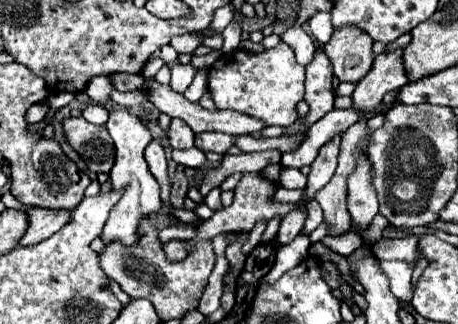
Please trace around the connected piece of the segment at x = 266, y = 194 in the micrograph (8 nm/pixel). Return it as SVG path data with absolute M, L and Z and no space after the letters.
M247 173L247 175L243 175L241 181L237 183L237 187L233 189L233 193L235 193L233 203L229 207L223 207L223 209L215 211L209 221L201 223L197 227L195 241L199 241L199 239L213 239L213 237L217 237L221 233L249 233L255 227L255 223L259 223L259 221L269 223L275 217L283 219L287 213L291 213L291 209L295 209L295 205L293 203L277 203L277 201L273 201L273 195L275 195L277 187L279 185L267 181L261 173Z

